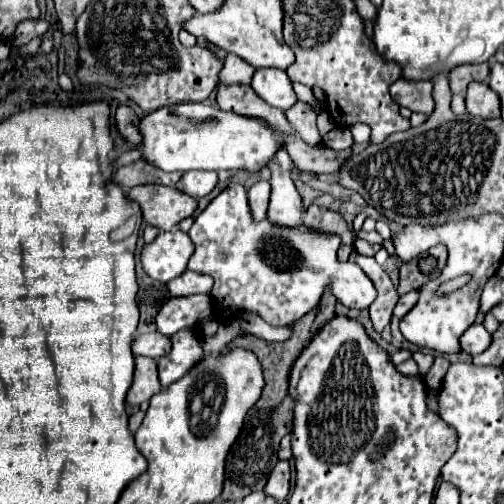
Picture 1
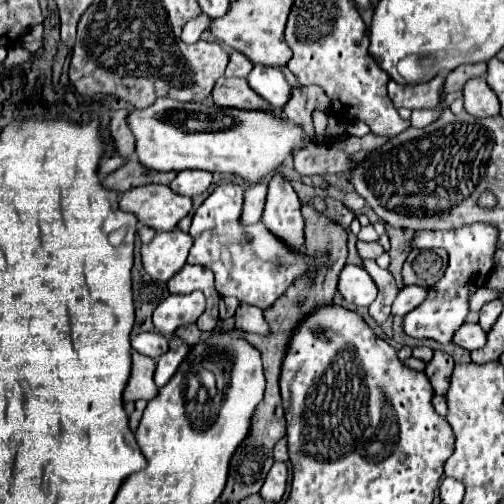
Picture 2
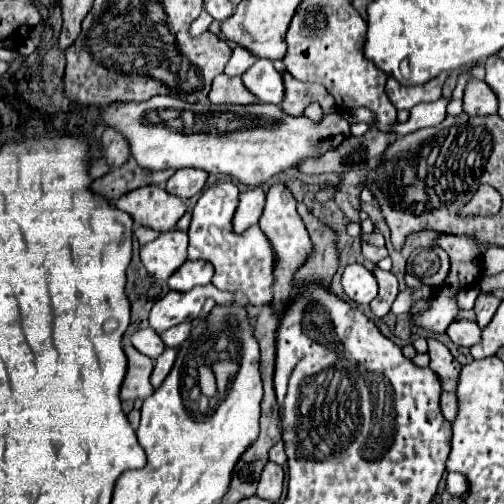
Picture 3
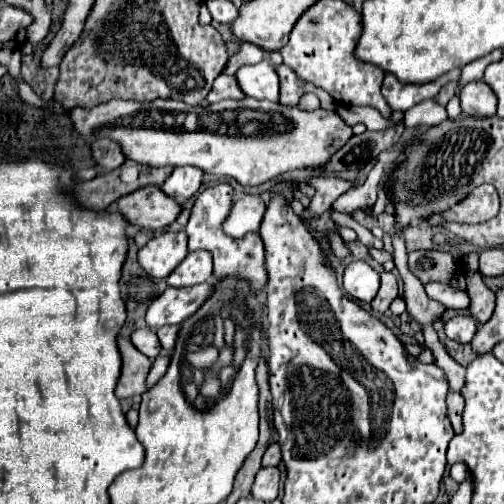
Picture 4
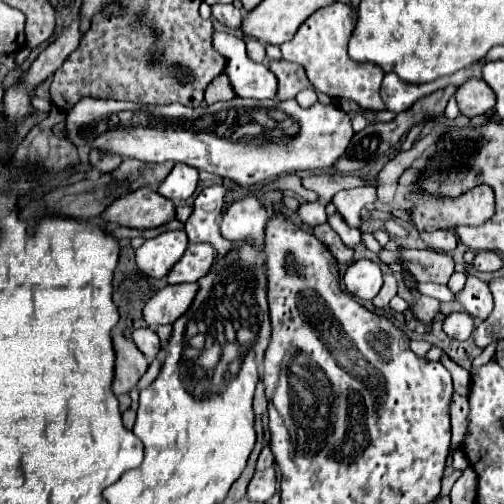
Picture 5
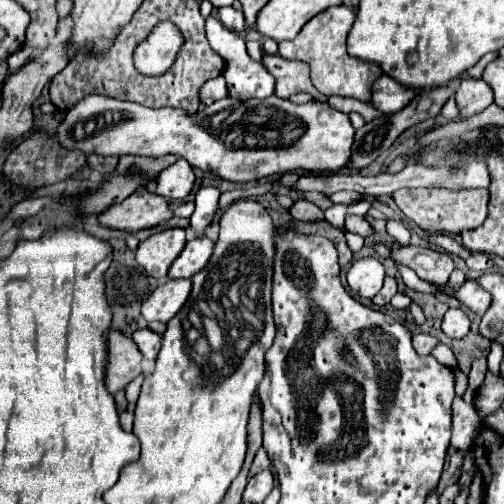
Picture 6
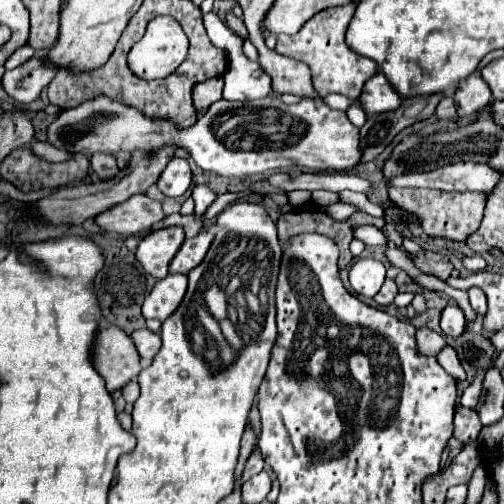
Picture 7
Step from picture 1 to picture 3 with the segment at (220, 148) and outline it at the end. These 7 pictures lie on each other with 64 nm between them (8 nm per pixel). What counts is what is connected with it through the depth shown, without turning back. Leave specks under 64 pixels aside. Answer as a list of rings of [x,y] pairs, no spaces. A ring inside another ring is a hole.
[[[154,96],[148,102],[126,102],[116,104],[116,110],[102,112],[102,124],[116,128],[130,142],[132,156],[146,170],[166,170],[166,168],[200,168],[210,174],[228,174],[238,178],[246,186],[260,186],[274,174],[296,166],[300,160],[310,156],[320,156],[342,144],[344,138],[350,136],[350,124],[336,112],[324,114],[320,124],[314,124],[310,118],[288,116],[276,104],[220,104],[220,106],[202,106],[200,102],[190,104],[174,96]]]

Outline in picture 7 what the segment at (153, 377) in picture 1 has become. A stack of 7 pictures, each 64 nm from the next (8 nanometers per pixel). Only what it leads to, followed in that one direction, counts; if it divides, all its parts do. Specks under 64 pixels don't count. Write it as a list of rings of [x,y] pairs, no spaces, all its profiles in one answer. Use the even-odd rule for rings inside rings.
[[[102,326],[96,336],[94,366],[106,380],[106,390],[112,394],[122,390],[140,374],[140,354],[132,338],[116,326]]]

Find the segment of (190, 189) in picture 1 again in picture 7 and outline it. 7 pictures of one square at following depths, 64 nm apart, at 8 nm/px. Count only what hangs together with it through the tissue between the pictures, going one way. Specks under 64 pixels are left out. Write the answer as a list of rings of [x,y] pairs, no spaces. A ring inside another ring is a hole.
[[[172,158],[158,178],[160,192],[172,198],[184,196],[190,184],[192,184],[192,170],[188,166],[188,160],[184,158]]]

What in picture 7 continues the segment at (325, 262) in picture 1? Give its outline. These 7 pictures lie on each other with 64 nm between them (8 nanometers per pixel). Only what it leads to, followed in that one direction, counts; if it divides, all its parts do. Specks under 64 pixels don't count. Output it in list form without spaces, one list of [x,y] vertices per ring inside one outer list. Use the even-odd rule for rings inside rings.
[[[196,186],[196,188],[192,190],[192,198],[194,198],[194,202],[196,202],[196,210],[194,210],[196,222],[202,222],[204,212],[206,212],[208,206],[216,200],[216,192],[212,192],[208,186]],[[358,258],[350,268],[350,286],[364,298],[374,298],[386,278],[384,264],[374,258]]]

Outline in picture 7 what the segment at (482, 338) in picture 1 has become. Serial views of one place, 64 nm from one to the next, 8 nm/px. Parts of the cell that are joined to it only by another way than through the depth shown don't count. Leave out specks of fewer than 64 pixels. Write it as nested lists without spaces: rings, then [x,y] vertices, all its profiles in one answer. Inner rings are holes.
[[[446,306],[442,312],[442,320],[440,320],[440,328],[446,336],[460,336],[466,330],[466,318],[464,312],[458,306]]]

